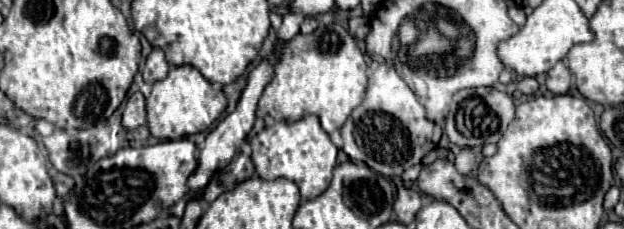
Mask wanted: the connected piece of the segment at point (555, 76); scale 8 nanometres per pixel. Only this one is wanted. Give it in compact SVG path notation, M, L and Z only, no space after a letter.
M557 62L549 72L547 72L547 88L553 94L567 94L571 86L571 72L565 66L565 62Z

